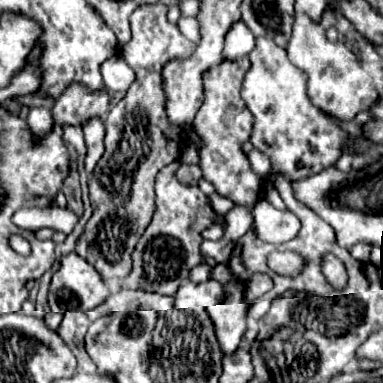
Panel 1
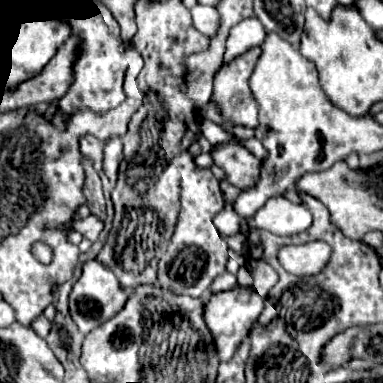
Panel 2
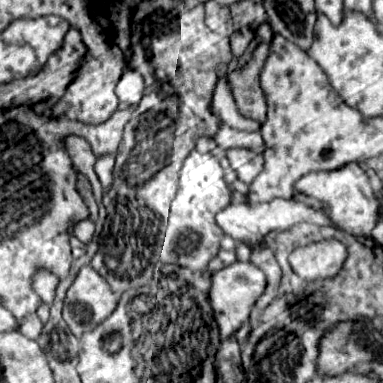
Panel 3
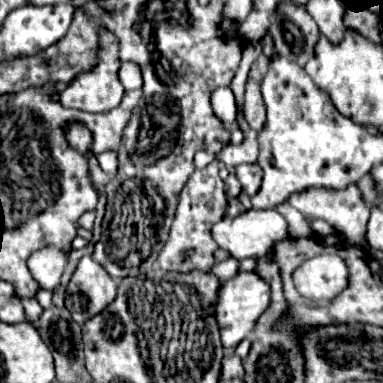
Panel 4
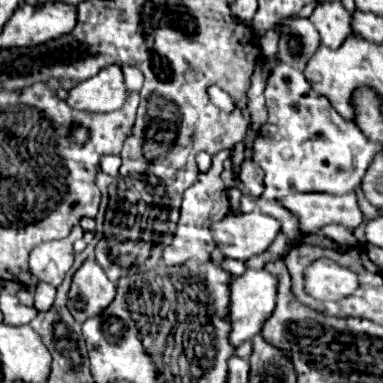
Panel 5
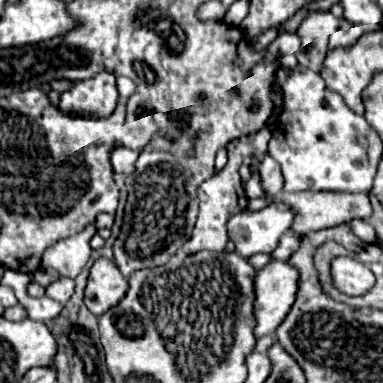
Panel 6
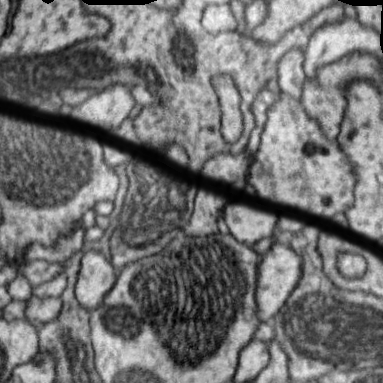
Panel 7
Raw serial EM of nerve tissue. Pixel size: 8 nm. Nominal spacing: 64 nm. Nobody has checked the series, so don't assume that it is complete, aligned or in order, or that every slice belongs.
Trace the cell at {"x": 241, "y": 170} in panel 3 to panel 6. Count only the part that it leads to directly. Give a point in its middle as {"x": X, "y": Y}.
{"x": 271, "y": 172}

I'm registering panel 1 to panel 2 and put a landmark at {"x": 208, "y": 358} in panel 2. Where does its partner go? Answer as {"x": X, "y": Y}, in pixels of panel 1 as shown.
{"x": 217, "y": 347}

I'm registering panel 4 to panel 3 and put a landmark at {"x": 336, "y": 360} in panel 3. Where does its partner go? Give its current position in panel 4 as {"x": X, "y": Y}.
{"x": 334, "y": 373}

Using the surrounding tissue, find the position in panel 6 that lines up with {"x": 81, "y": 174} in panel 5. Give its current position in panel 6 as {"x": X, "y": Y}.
{"x": 96, "y": 168}

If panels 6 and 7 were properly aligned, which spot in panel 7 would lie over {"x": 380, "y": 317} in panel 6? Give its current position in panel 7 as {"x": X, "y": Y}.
{"x": 375, "y": 302}

